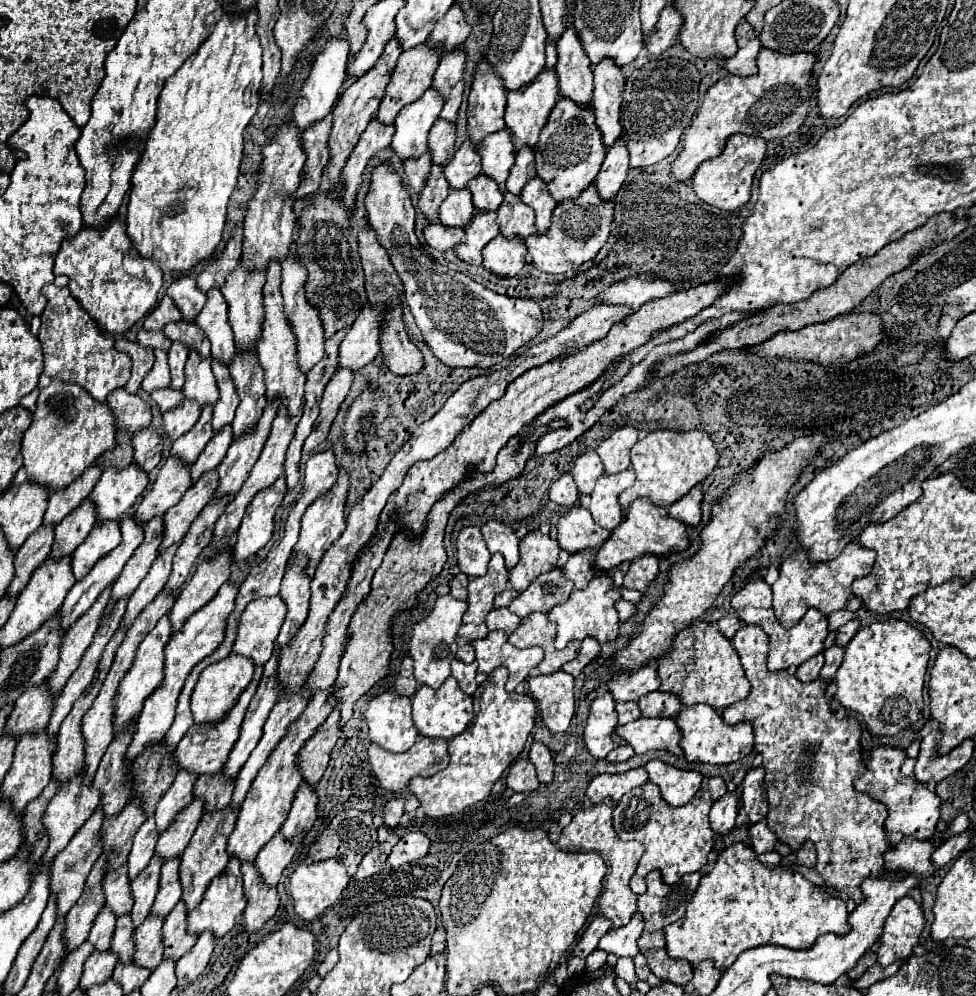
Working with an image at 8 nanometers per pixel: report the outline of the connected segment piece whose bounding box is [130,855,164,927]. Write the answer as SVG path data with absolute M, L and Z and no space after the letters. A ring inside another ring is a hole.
M154 855L148 863L148 867L132 879L132 895L134 895L134 907L130 911L134 927L142 925L142 921L148 917L154 897L158 893L158 881L160 881L160 869L164 865L164 859Z

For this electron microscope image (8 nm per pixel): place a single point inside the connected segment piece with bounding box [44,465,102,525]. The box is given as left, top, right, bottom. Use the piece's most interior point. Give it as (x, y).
(61, 502)

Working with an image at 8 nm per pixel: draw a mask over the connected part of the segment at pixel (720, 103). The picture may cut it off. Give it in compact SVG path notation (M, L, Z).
M760 49L758 53L758 75L754 77L736 77L724 75L718 79L704 95L696 117L684 133L684 147L672 163L672 179L686 181L694 175L696 167L702 161L714 159L724 151L724 145L730 135L744 133L756 135L766 141L786 137L796 133L806 113L812 105L810 91L810 75L818 59L812 53L798 55L778 55L768 49Z

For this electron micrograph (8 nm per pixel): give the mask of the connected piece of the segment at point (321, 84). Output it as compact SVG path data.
M330 37L326 47L314 57L312 61L312 69L308 79L304 81L296 105L294 105L294 121L298 123L298 127L304 131L308 129L312 123L320 121L322 117L326 117L332 109L332 105L338 99L338 91L346 79L346 61L348 61L348 41L346 39L338 39L338 37Z

